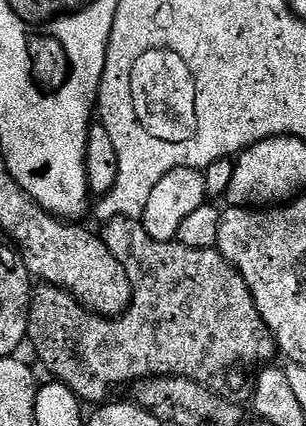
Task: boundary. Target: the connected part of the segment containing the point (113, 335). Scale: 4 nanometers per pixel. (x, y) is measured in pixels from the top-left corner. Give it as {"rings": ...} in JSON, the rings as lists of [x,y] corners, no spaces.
{"rings":[[[112,217],[105,220],[103,227],[106,228],[101,228],[102,240],[108,249],[112,249],[116,261],[120,261],[128,273],[128,281],[134,290],[133,304],[125,315],[110,317],[103,322],[93,313],[74,315],[76,300],[64,289],[49,285],[35,286],[30,301],[28,339],[31,344],[34,342],[34,351],[39,361],[54,374],[51,376],[61,376],[58,374],[62,367],[73,365],[75,347],[83,365],[90,367],[91,376],[82,375],[76,382],[78,398],[87,404],[97,404],[107,398],[105,395],[110,383],[106,379],[98,379],[102,375],[102,366],[110,367],[106,375],[114,383],[133,385],[140,379],[153,379],[156,375],[179,375],[212,389],[212,393],[228,401],[249,404],[254,394],[252,372],[273,360],[270,358],[276,355],[276,344],[274,334],[266,328],[266,322],[256,309],[256,301],[242,274],[223,259],[217,249],[188,249],[188,245],[177,241],[161,243],[148,237],[141,219]]]}

